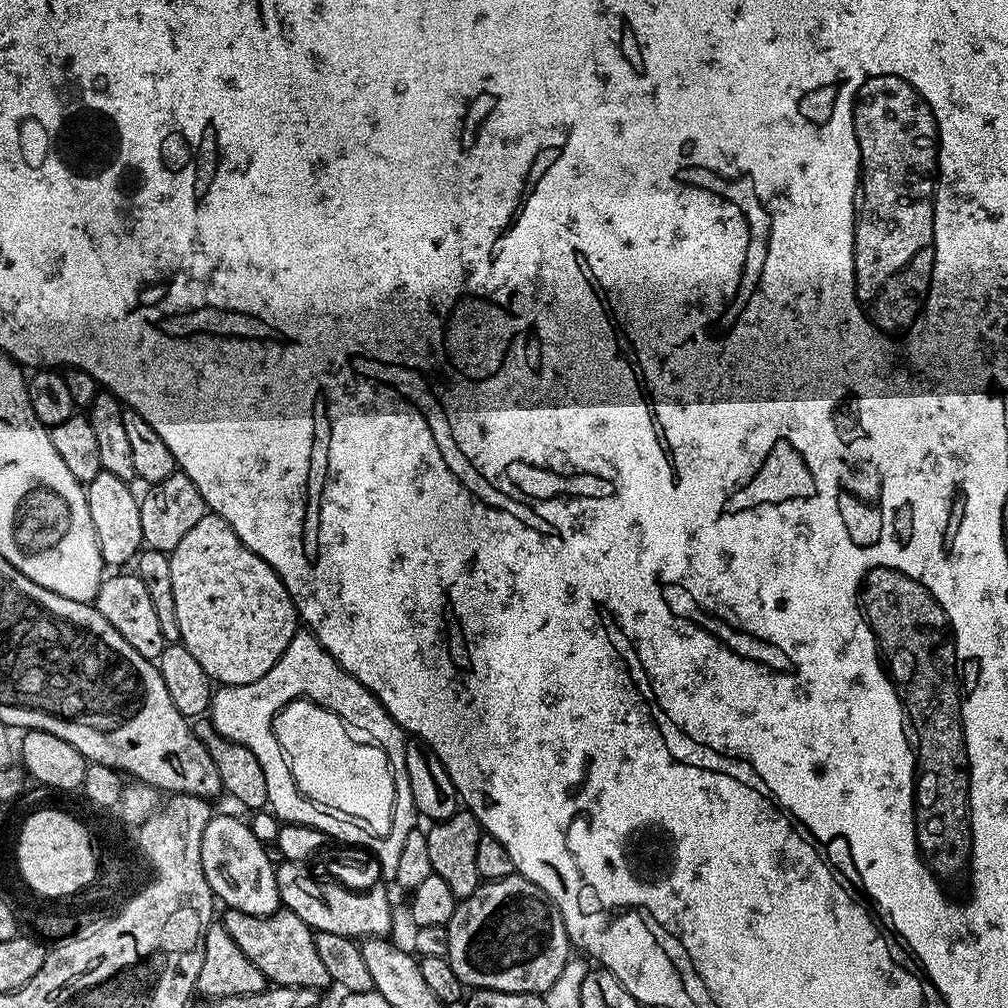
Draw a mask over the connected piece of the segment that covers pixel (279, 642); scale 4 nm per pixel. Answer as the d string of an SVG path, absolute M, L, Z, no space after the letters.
M205 514L178 542L168 557L170 586L174 586L174 610L178 614L180 643L194 654L195 660L217 685L258 682L290 646L290 638L298 630L296 607L278 574L265 560L258 558L234 534L230 522L221 516Z

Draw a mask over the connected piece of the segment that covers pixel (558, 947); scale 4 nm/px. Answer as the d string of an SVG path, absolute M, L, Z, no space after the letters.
M513 874L501 880L490 880L481 883L480 887L474 890L474 894L463 897L457 903L454 914L448 919L446 927L450 938L447 954L448 961L454 966L454 974L458 974L460 983L472 990L489 988L490 990L502 990L503 992L539 992L543 994L548 991L550 986L554 986L554 978L558 978L558 974L562 974L562 970L570 958L570 945L566 934L566 926L564 925L562 914L556 908L555 902L541 888L534 886L534 882L530 882L525 876L519 874Z

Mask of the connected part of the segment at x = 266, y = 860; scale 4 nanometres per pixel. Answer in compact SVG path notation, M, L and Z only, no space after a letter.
M213 815L212 821L206 826L206 834L202 834L202 870L206 874L206 882L212 887L212 895L224 906L234 910L242 910L251 916L269 916L271 912L281 907L278 886L276 885L276 869L274 860L268 857L268 852L262 841L255 836L251 827L232 816Z

